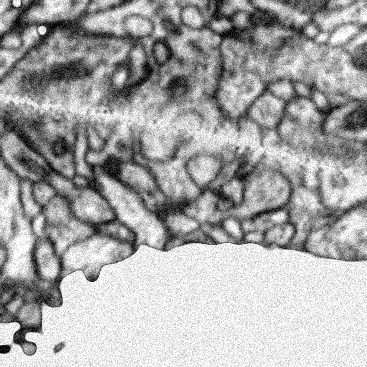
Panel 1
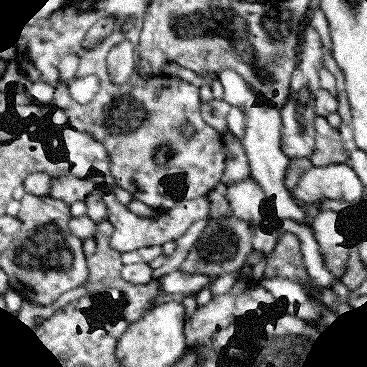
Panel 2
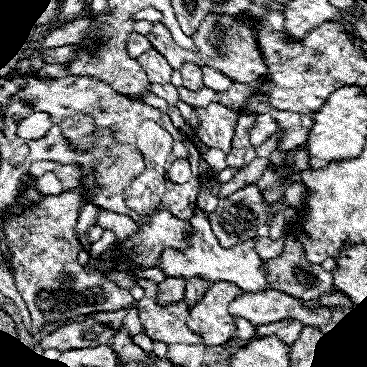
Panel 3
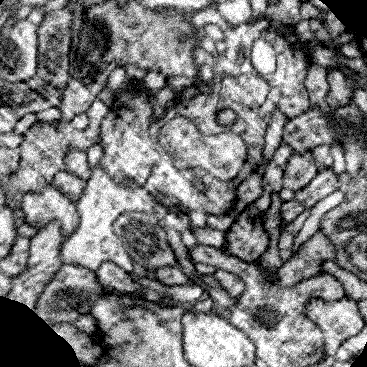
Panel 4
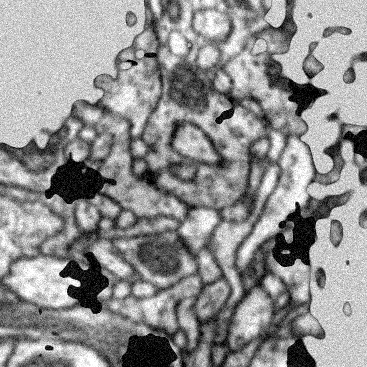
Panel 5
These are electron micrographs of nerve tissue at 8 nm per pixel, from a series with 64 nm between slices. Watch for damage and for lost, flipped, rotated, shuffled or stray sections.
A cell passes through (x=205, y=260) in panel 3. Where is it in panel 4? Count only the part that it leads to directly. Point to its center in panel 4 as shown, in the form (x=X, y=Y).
(x=102, y=200)

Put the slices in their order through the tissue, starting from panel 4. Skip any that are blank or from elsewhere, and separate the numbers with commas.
4, 3, 1, 2, 5

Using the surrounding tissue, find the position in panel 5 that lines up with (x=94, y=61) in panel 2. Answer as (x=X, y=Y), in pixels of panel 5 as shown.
(x=195, y=37)

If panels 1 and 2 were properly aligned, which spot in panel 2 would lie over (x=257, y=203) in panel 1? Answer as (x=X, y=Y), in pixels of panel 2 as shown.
(x=141, y=241)

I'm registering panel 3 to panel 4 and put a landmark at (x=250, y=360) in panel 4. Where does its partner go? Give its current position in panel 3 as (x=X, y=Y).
(x=356, y=90)

